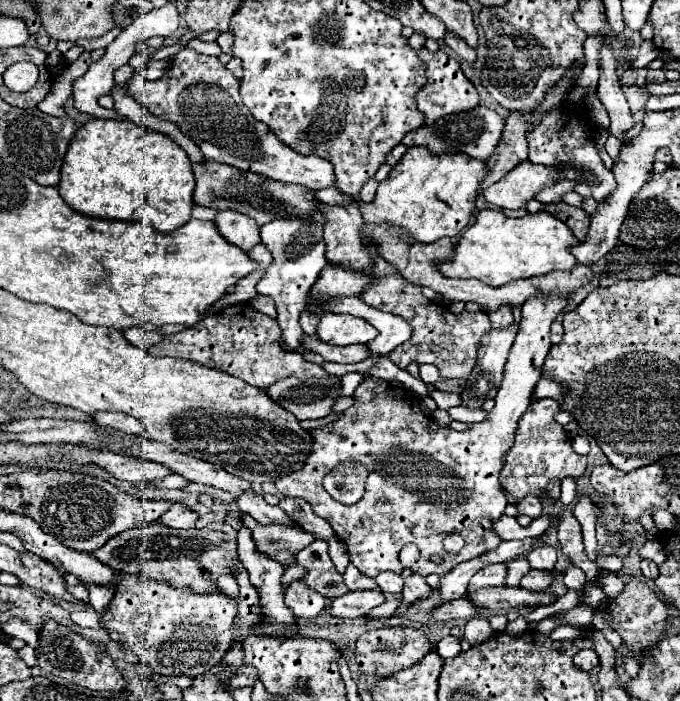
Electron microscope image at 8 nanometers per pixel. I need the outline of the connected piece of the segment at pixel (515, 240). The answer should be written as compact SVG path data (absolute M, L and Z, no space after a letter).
M498 210L476 212L474 224L458 240L454 254L440 262L440 272L448 278L476 278L492 288L504 286L512 280L544 276L552 270L570 270L576 260L570 248L578 240L566 224L560 224L548 212L526 214L524 218L508 218Z

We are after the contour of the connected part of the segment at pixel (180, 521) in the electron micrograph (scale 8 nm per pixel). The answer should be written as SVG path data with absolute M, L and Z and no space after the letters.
M172 504L160 518L158 524L164 524L174 530L184 530L184 528L194 528L198 520L198 514L188 510L184 504Z

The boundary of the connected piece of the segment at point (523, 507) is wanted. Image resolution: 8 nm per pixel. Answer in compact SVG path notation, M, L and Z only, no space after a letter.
M526 496L516 504L516 508L520 514L528 514L530 518L538 518L542 512L542 502L536 496Z

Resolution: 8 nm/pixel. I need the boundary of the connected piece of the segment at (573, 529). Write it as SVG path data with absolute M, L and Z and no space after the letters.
M562 510L560 516L556 518L558 524L558 540L562 546L562 554L568 556L574 566L584 570L588 580L594 580L598 576L598 566L586 556L584 544L582 544L582 528L580 522L574 518L572 510Z

